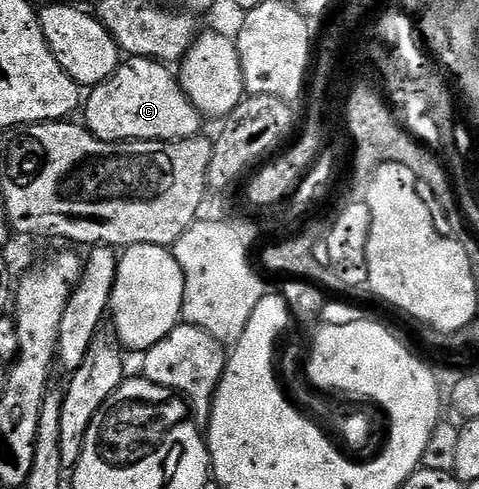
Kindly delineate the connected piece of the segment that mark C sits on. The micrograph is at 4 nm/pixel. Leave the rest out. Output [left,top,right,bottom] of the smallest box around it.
[85,57,201,141]

